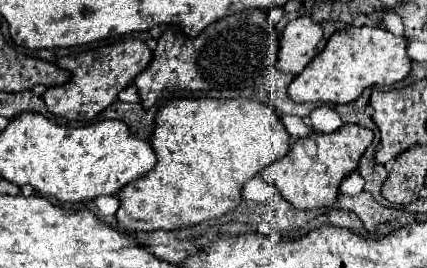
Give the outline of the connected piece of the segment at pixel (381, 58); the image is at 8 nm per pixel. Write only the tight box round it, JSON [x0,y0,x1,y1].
[288,27,410,103]

